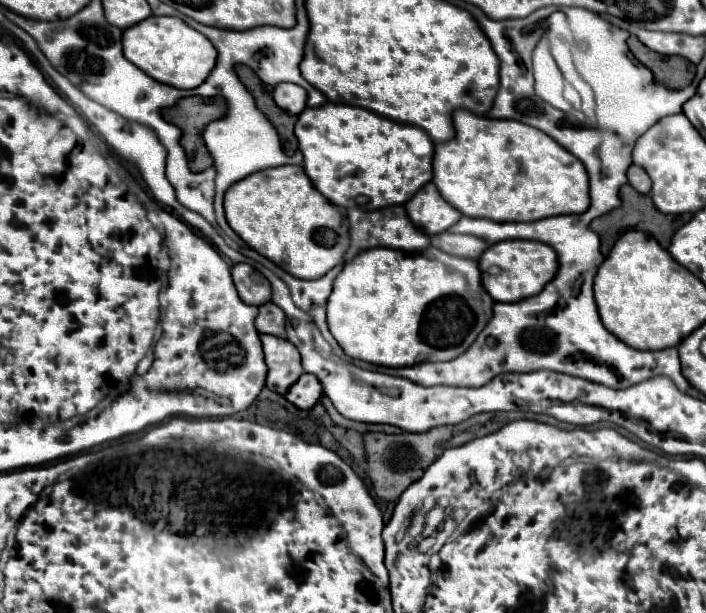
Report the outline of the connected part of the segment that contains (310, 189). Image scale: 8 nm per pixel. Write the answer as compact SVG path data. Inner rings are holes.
M278 166L254 172L232 184L224 196L230 228L258 254L288 274L314 280L344 260L348 250L348 220L344 208L328 202L308 180L302 166Z

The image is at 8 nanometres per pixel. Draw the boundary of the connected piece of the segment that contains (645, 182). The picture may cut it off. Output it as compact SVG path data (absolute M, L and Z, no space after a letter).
M632 164L632 166L628 168L628 182L630 182L640 194L648 194L650 188L652 188L652 182L650 182L650 178L646 176L646 172L644 172L640 166L636 166L636 164Z

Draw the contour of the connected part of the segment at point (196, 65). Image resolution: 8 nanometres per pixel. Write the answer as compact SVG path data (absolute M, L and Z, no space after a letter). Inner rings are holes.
M150 16L148 20L124 30L122 44L124 56L134 66L154 80L182 90L200 86L216 66L216 48L210 40L174 16Z

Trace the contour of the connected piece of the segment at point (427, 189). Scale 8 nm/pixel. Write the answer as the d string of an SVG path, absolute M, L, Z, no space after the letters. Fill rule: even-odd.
M428 182L420 192L414 194L412 200L406 202L406 212L412 224L416 224L416 228L424 230L430 236L448 230L462 216L440 196L438 188L432 182Z

